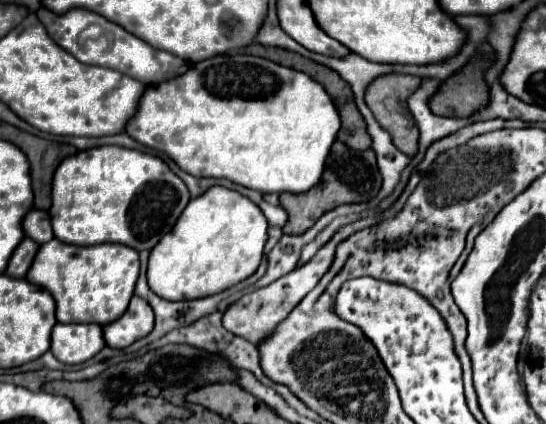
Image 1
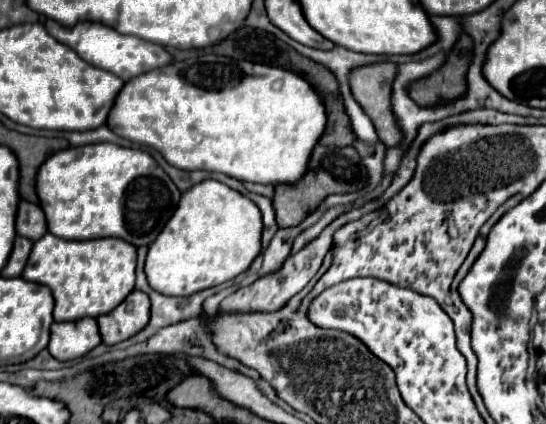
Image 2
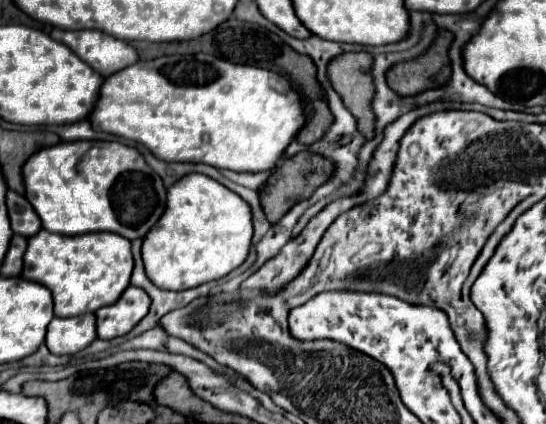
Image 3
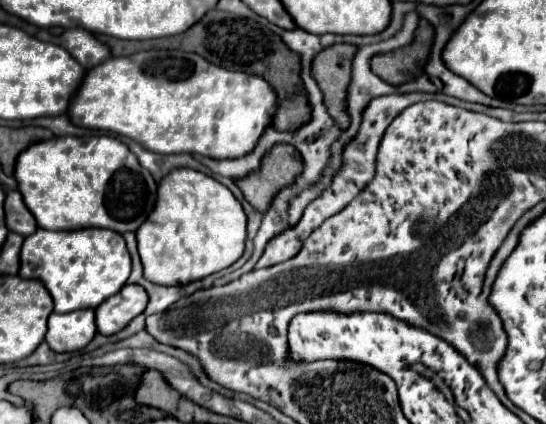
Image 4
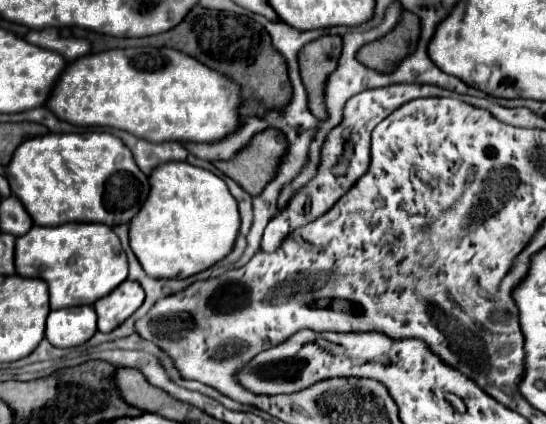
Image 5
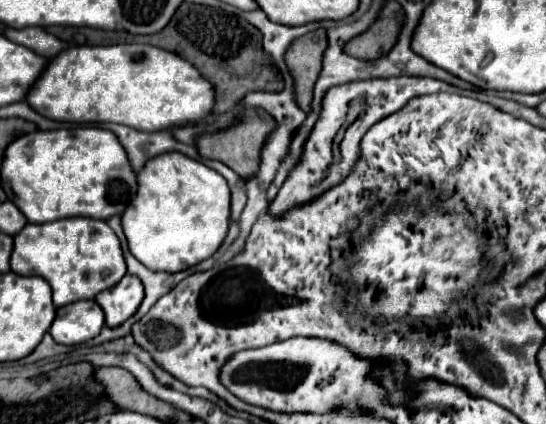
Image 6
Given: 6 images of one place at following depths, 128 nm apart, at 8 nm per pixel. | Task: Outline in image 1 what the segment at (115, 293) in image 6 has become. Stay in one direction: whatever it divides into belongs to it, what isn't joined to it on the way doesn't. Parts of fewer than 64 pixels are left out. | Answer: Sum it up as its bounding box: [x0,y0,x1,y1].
[104,296,154,348]

